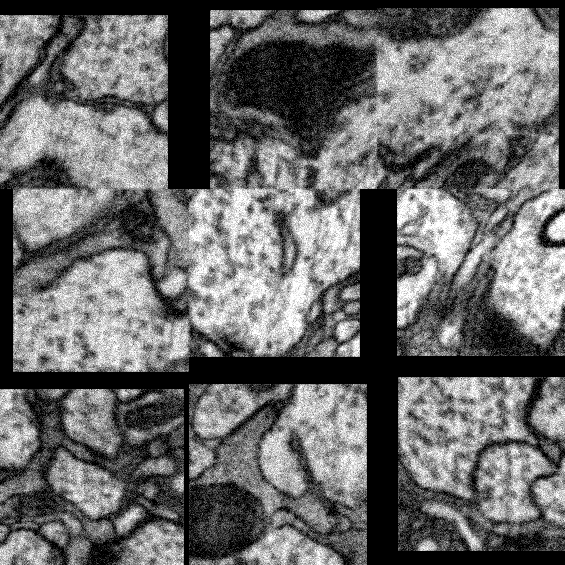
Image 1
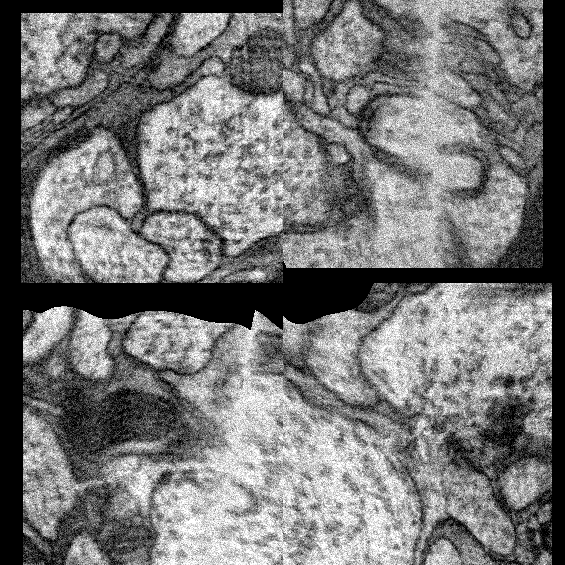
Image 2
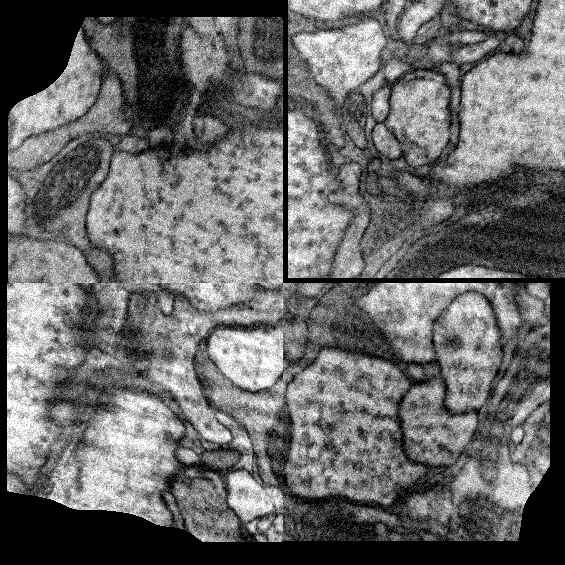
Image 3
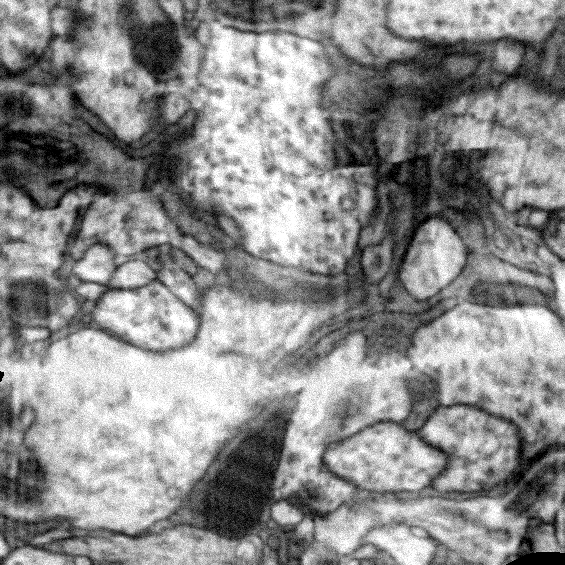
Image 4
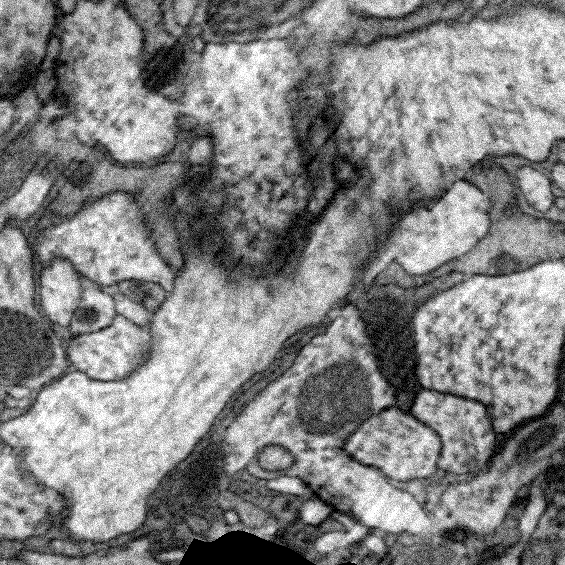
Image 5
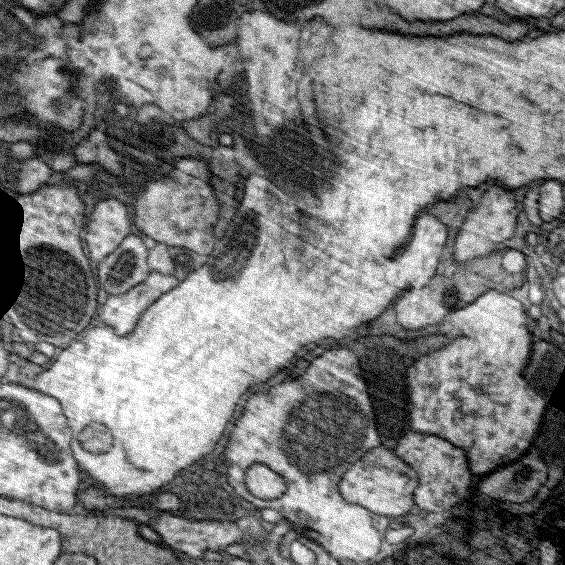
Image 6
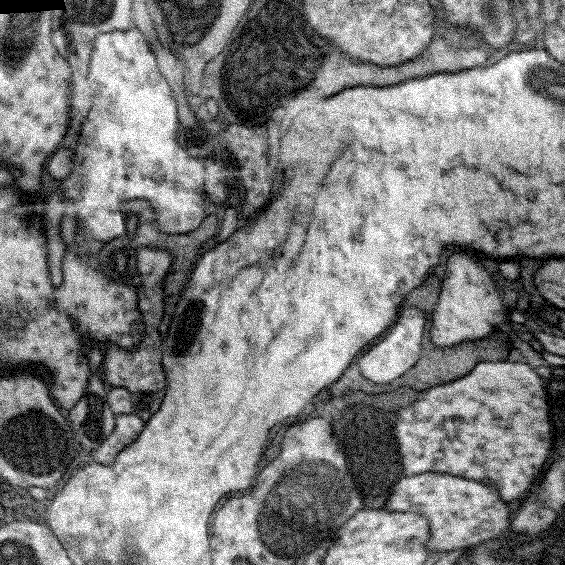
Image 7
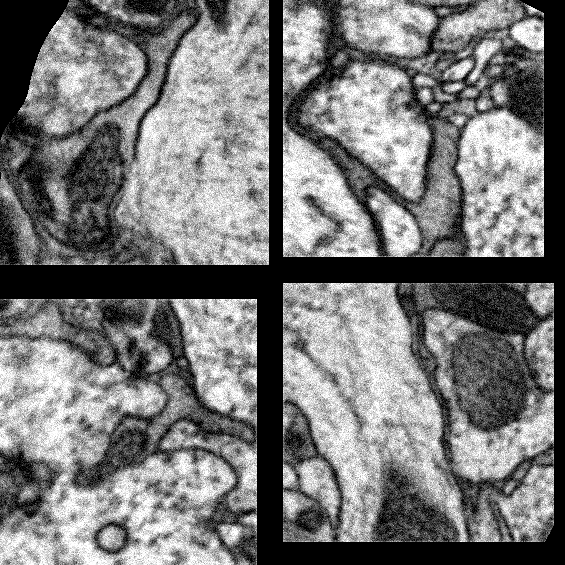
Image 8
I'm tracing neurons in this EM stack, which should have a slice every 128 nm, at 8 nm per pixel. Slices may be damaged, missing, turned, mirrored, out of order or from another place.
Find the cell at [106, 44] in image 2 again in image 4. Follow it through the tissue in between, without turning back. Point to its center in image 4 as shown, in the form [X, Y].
[373, 236]

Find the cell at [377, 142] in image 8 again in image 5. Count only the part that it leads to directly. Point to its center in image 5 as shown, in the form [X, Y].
[535, 186]

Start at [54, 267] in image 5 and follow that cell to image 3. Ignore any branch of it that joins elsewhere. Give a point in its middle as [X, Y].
[396, 67]

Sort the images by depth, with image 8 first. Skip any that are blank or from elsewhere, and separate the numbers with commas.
8, 7, 6, 5, 4, 3, 2, 1

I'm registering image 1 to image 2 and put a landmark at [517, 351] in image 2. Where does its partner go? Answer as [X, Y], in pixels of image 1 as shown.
[392, 62]

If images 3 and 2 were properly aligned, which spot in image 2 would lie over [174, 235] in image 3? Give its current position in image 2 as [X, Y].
[300, 460]

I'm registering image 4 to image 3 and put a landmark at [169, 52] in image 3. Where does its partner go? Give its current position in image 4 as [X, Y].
[107, 45]

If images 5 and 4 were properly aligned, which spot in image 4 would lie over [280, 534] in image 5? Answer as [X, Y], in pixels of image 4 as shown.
[279, 564]

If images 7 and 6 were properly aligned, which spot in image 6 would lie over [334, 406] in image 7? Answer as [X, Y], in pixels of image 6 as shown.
[366, 344]

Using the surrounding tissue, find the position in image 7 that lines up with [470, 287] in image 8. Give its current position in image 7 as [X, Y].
[376, 432]

